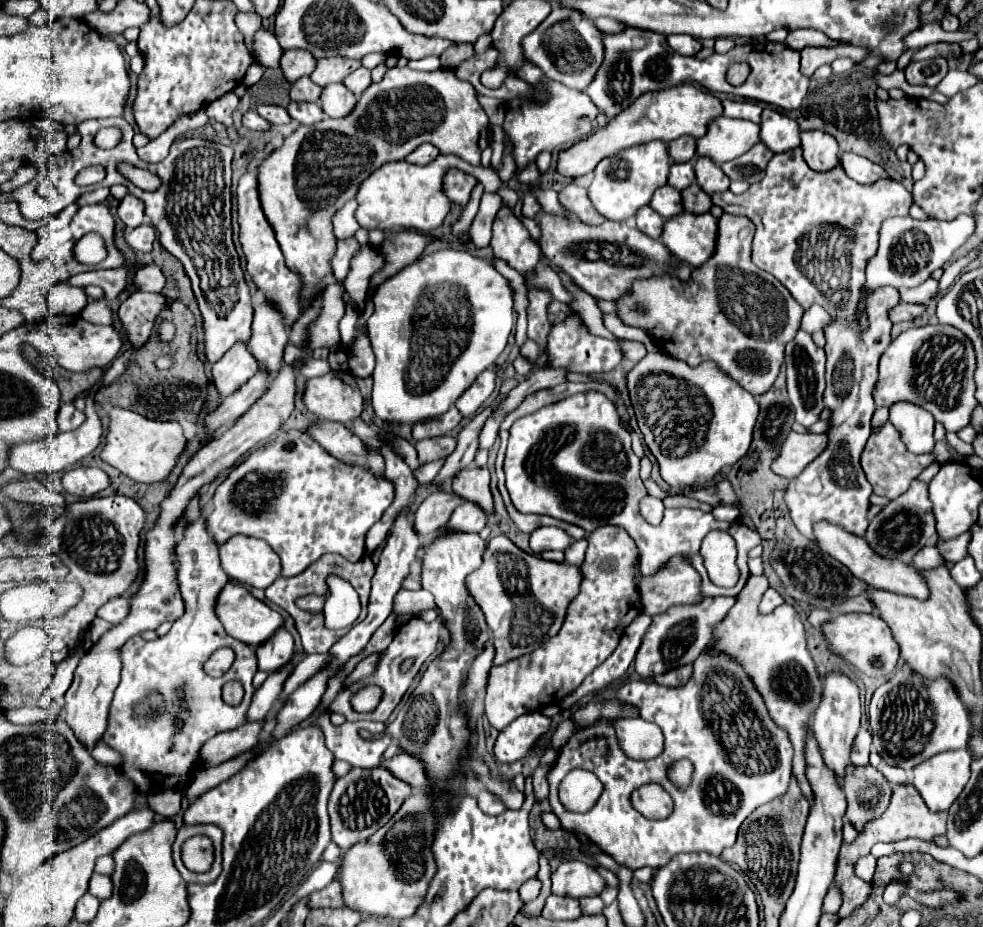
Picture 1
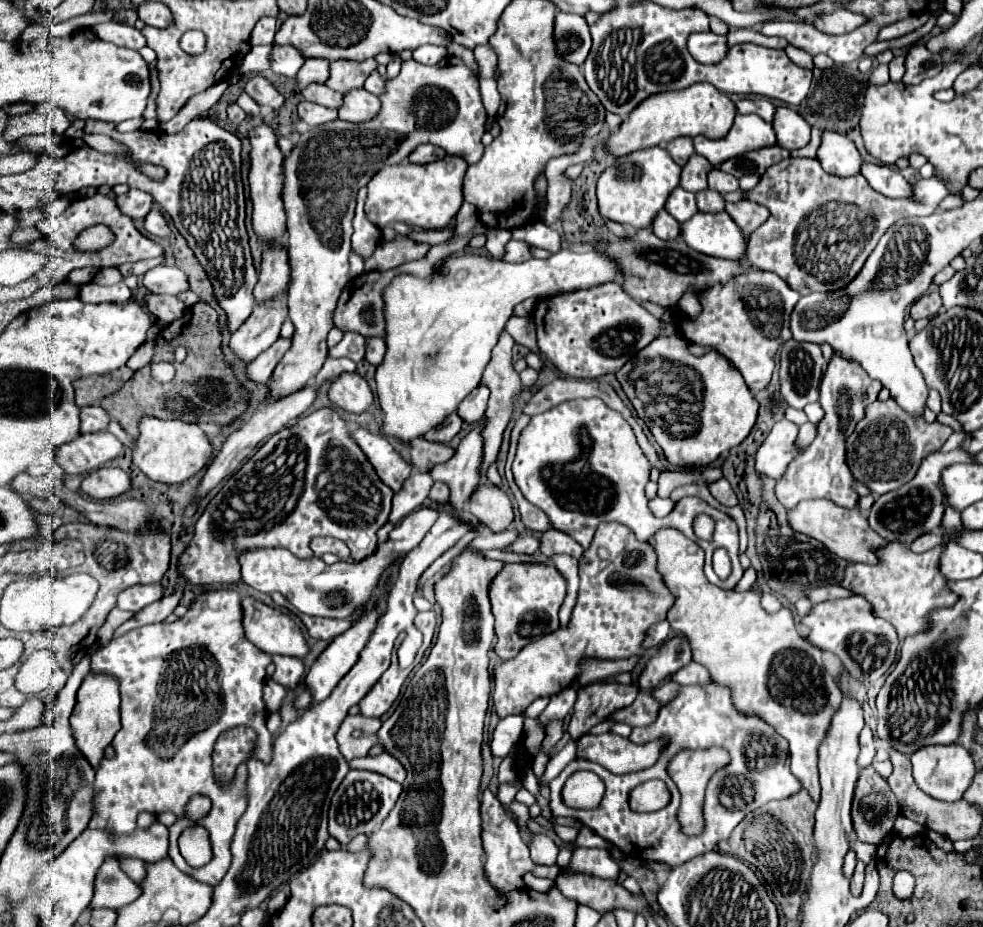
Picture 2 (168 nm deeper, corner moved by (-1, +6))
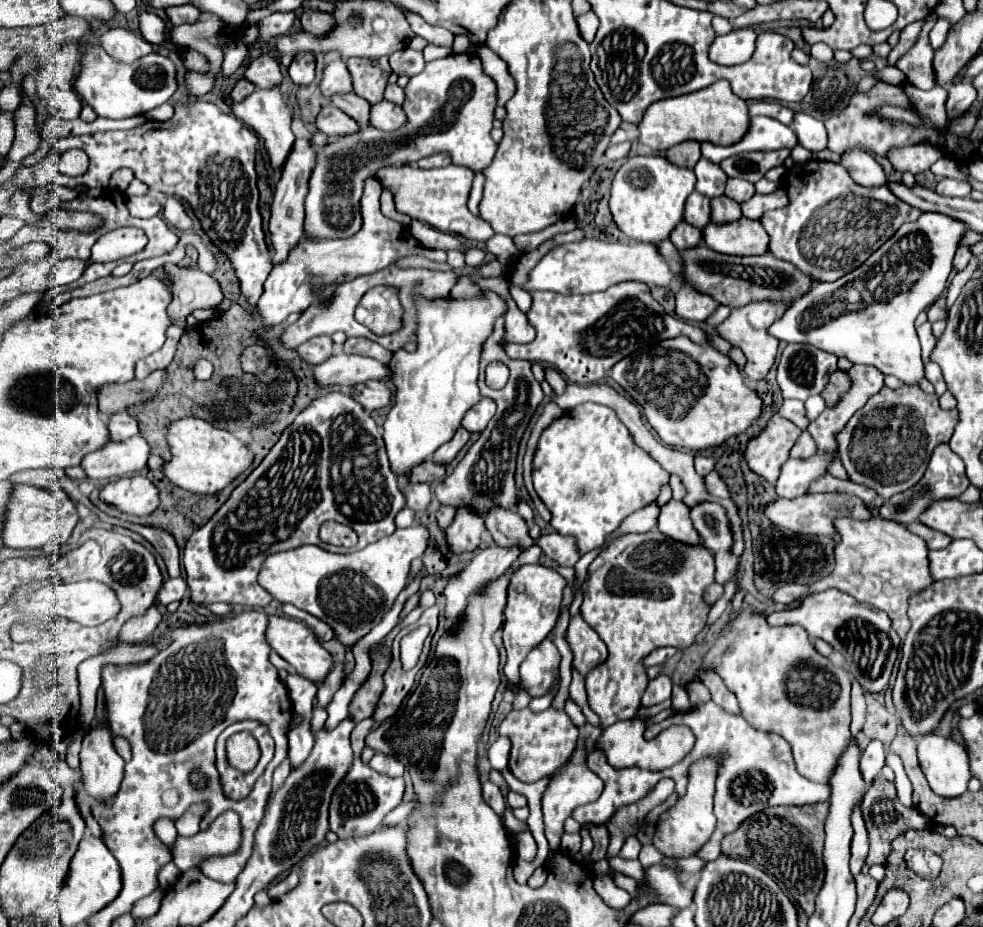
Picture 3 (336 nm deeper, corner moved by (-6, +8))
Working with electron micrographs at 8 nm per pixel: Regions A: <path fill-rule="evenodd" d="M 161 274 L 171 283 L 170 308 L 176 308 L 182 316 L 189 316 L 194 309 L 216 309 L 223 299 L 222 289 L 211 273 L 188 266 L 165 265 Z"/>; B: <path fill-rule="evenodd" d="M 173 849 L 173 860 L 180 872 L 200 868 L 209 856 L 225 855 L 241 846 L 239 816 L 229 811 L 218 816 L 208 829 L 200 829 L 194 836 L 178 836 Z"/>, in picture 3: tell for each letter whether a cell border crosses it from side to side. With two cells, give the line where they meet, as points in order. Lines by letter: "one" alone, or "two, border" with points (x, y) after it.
A: one
B: one

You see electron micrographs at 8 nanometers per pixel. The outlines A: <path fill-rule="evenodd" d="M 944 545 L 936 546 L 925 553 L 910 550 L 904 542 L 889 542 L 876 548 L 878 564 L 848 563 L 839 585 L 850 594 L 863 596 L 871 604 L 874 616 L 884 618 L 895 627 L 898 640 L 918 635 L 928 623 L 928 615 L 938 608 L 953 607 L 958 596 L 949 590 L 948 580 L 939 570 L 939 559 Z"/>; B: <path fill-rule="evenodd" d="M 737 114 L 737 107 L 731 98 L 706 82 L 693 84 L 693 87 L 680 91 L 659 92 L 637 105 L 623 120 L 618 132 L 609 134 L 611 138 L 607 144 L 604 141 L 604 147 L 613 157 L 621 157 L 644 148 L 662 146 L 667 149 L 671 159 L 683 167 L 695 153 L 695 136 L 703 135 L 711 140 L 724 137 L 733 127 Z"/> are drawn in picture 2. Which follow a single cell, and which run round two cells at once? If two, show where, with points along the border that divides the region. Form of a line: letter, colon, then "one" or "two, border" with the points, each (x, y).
A: one
B: two, border (693, 139), (690, 136), (680, 136), (671, 139), (665, 146)

